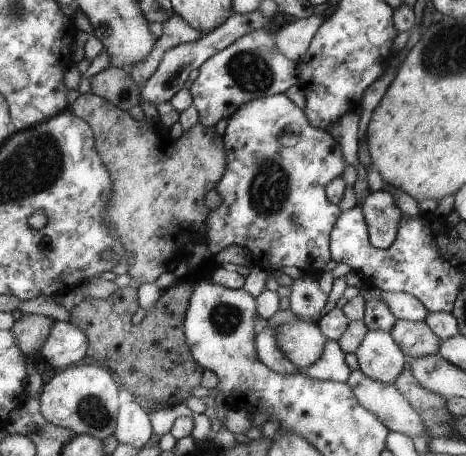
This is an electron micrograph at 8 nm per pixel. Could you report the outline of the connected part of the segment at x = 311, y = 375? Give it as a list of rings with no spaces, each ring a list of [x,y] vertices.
[[[326,340],[320,358],[312,362],[310,366],[299,370],[300,374],[304,374],[304,378],[308,380],[346,383],[346,378],[351,371],[344,363],[344,356],[345,354],[342,353],[336,341]]]

